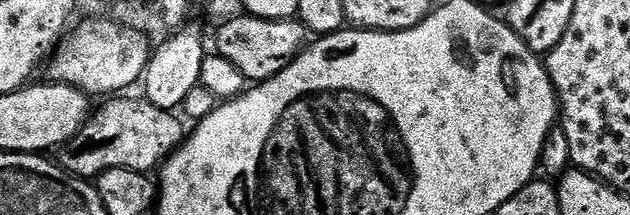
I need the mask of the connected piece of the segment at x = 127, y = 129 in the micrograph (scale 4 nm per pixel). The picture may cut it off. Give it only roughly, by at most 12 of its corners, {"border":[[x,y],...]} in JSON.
{"border":[[144,97],[106,98],[60,148],[93,181],[153,173],[187,131]]}

